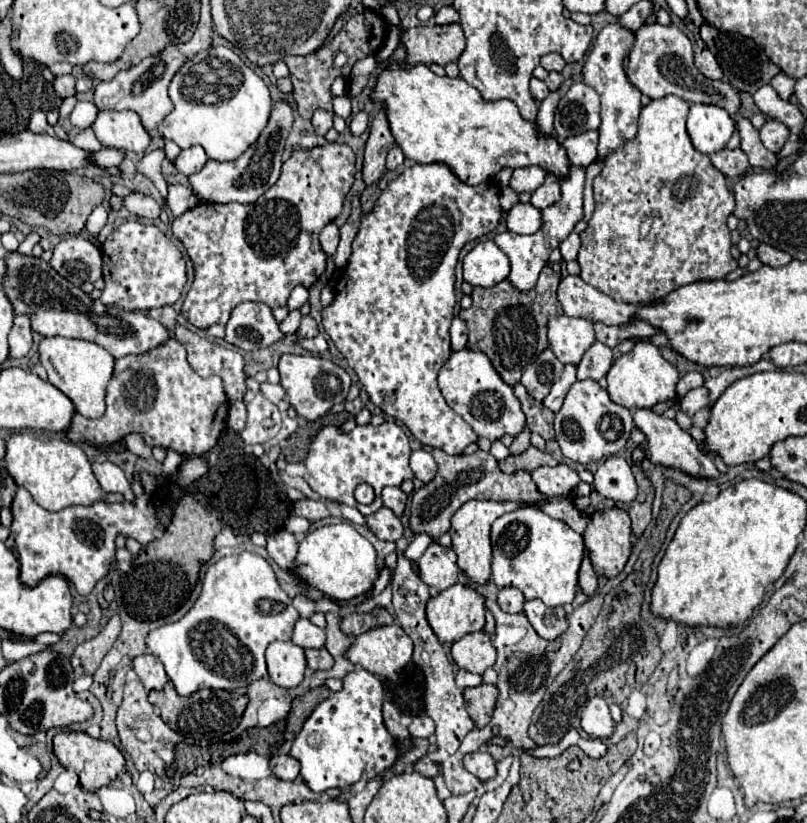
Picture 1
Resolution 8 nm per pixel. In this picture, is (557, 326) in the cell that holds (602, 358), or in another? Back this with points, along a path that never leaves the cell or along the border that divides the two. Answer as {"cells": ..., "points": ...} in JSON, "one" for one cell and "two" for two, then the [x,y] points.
{"cells":"two","points":[[577,365],[581,362],[586,350],[596,341]]}

